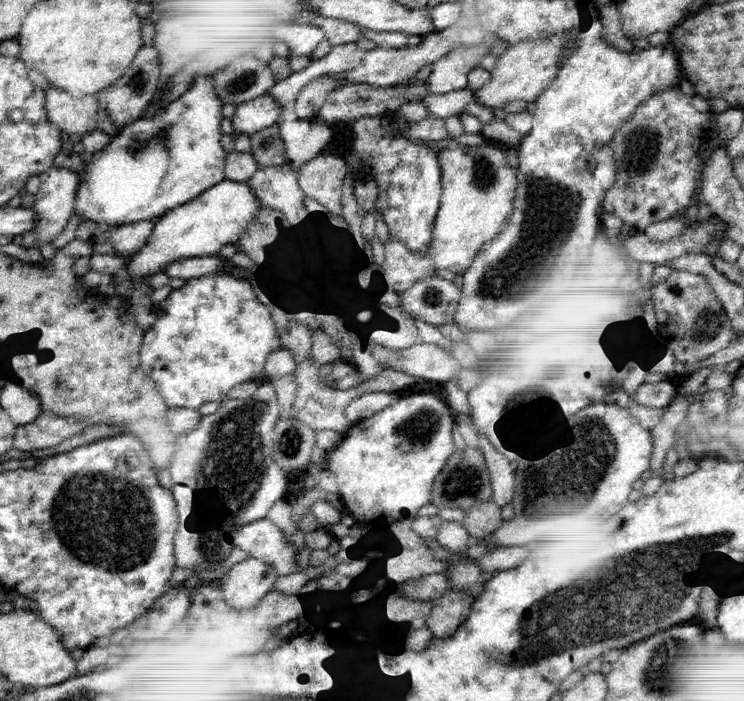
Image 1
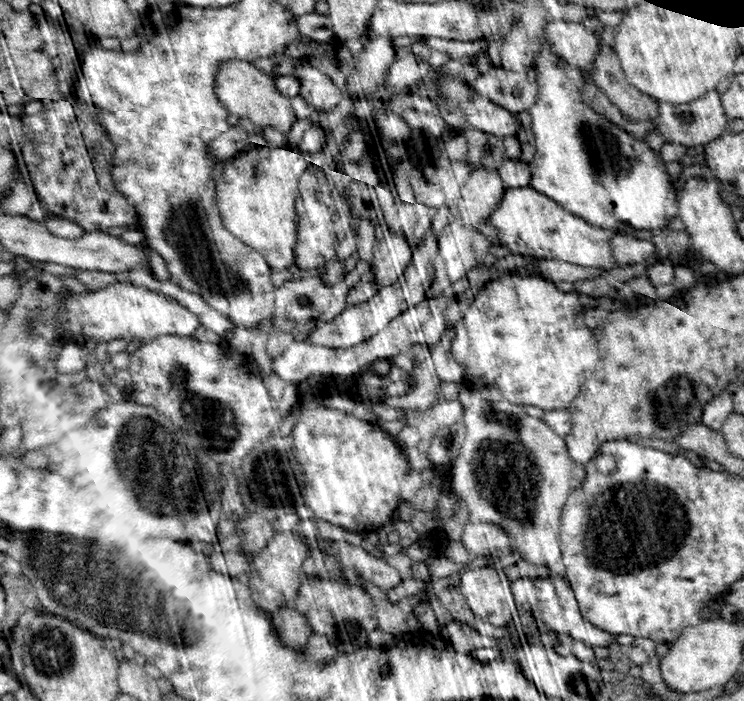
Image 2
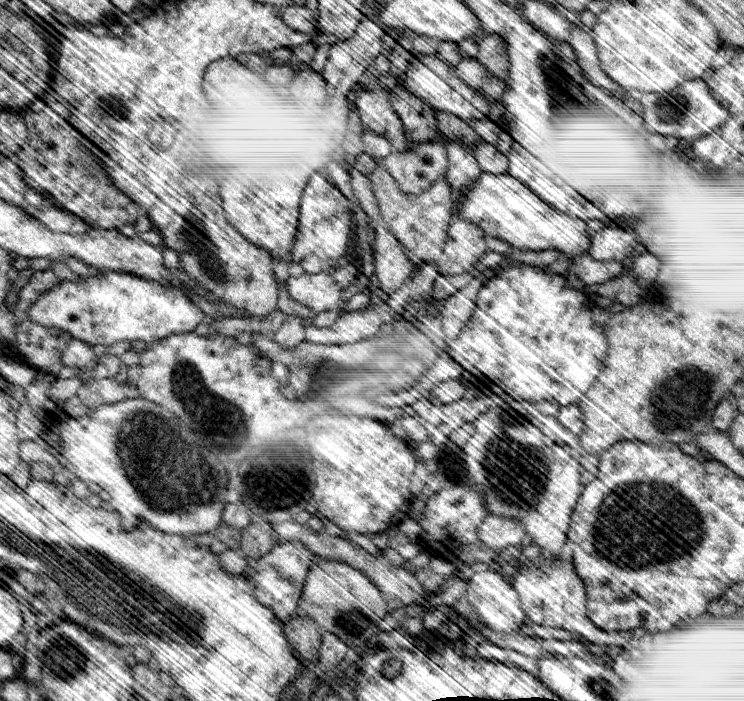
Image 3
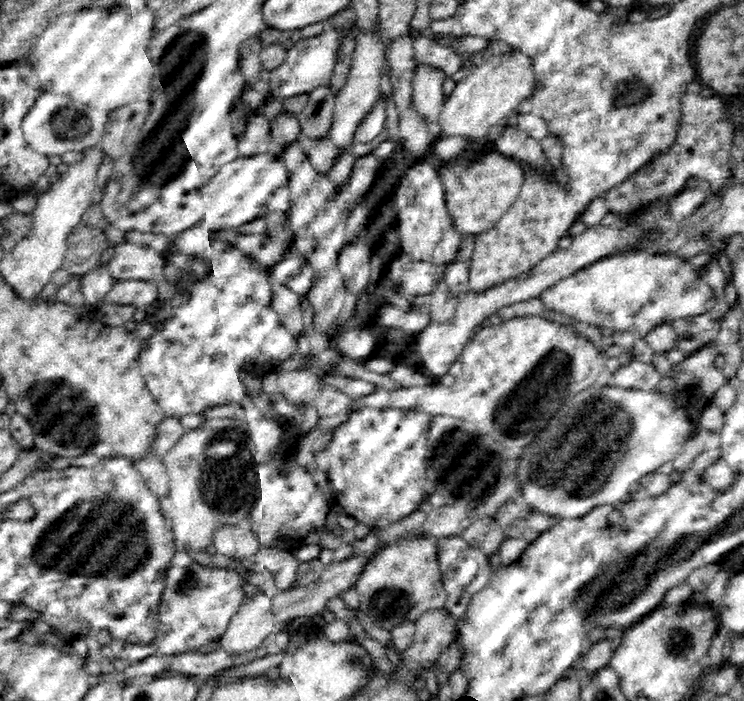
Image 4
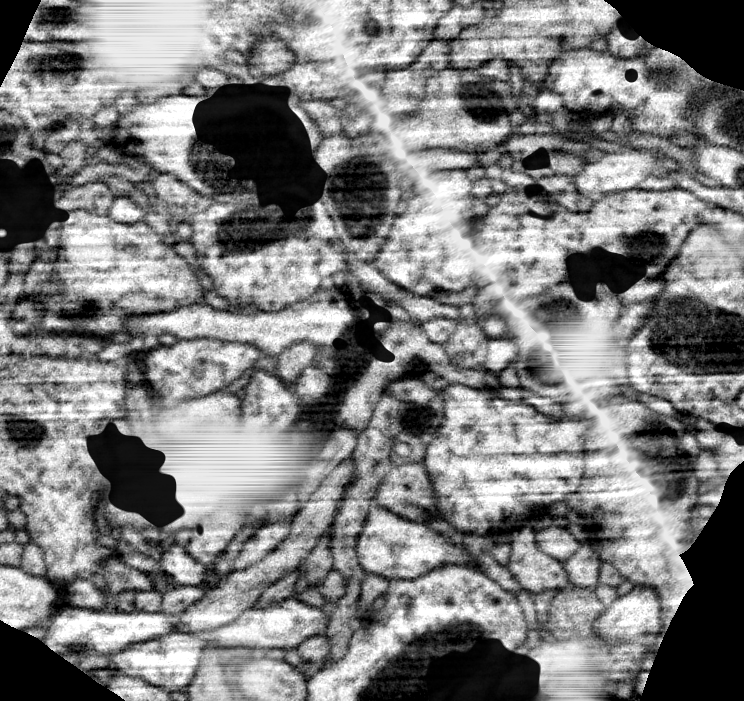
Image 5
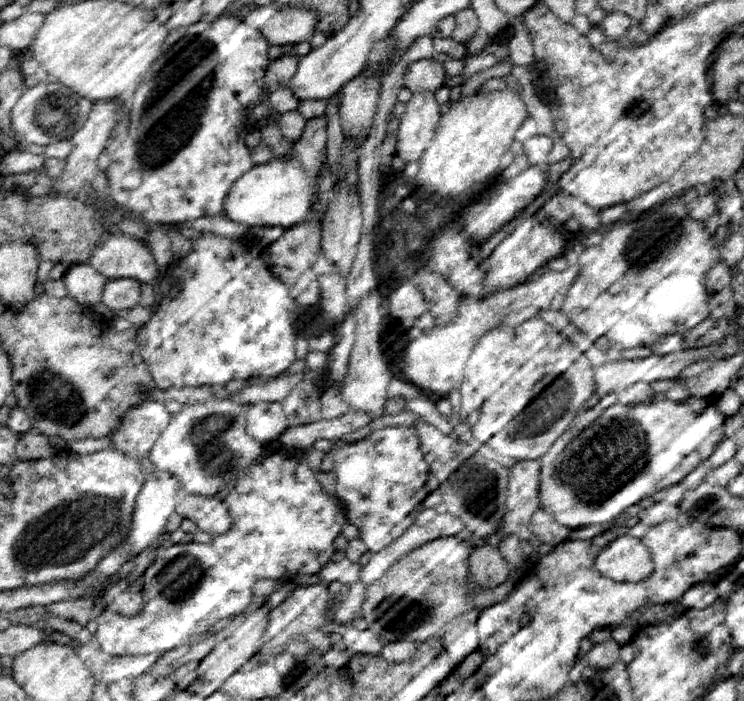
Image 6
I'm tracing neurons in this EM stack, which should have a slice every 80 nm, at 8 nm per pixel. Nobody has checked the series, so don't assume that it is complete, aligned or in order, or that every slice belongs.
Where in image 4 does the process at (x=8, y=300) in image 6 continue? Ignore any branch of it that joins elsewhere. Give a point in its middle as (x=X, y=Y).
(x=29, y=266)

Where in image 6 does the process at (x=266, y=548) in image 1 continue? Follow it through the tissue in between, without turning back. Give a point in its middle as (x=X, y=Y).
(x=211, y=516)

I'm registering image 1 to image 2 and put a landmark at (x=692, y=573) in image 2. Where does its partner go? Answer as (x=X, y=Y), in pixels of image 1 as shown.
(x=44, y=570)

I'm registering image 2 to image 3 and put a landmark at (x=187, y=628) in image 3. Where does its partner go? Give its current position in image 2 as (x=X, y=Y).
(x=172, y=616)

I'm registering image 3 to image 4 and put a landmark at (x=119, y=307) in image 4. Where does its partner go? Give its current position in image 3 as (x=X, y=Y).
(x=627, y=293)

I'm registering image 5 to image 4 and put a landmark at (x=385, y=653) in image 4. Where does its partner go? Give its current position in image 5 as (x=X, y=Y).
(x=516, y=62)

